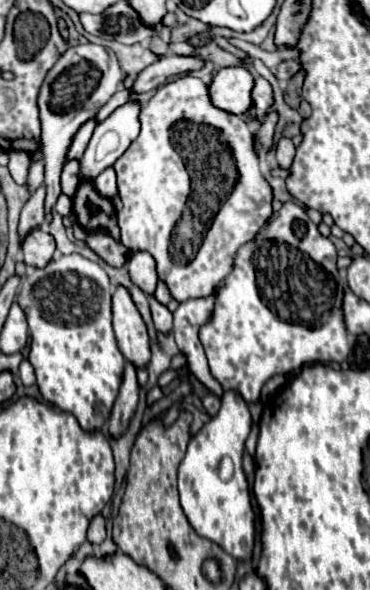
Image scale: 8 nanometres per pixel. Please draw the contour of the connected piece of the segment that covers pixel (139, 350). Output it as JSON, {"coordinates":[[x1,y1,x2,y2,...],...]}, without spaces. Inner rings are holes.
{"coordinates":[[119,285,113,293,113,329,125,359,135,367,145,367,151,357,147,327,123,285]]}

